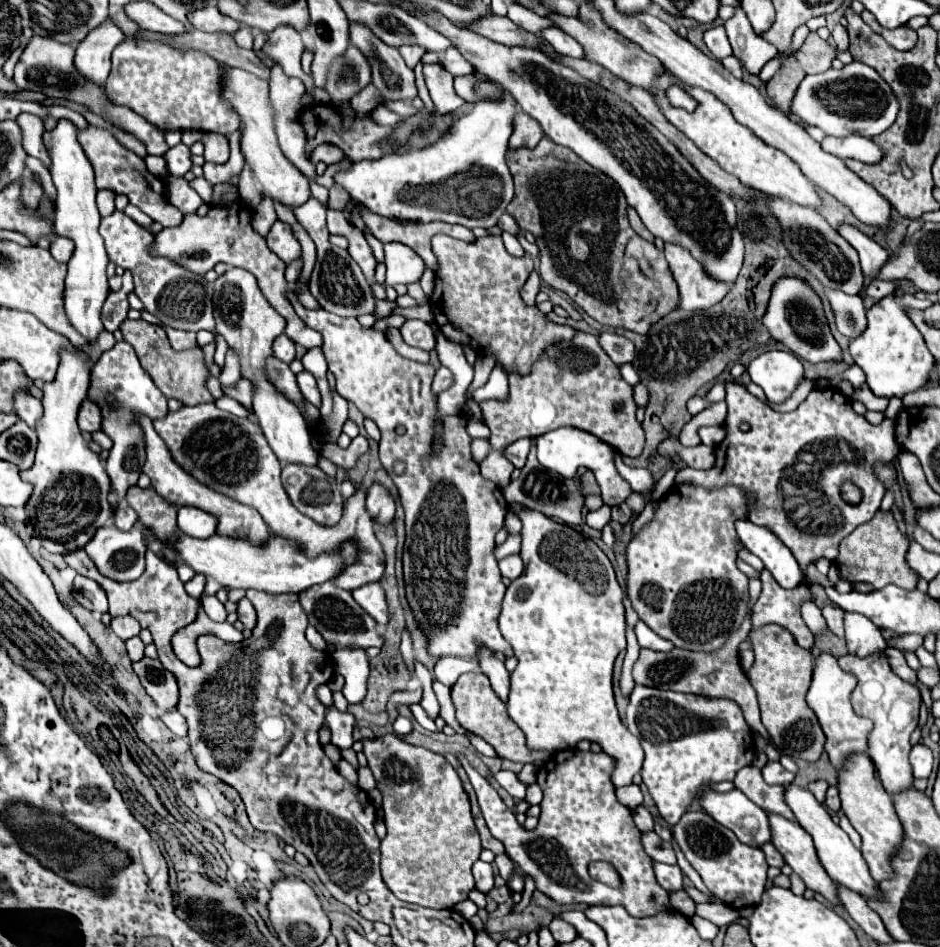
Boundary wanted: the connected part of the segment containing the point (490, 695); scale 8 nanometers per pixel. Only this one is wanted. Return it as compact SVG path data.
M465 673L457 679L457 683L451 687L451 697L457 709L457 721L471 731L473 735L483 737L489 745L495 747L501 759L519 761L519 763L531 763L531 765L543 765L551 753L547 751L531 751L525 745L525 735L515 727L515 721L507 715L505 703L495 695L495 691L489 685L489 679L483 673Z

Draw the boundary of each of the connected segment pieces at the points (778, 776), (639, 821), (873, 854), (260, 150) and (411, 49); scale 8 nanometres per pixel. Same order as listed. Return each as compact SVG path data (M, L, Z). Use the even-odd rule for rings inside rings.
M769 761L765 767L763 767L763 779L769 783L769 785L787 785L793 781L795 773L789 773L781 767L781 763L773 763Z
M643 805L637 807L637 809L633 809L633 821L635 821L635 825L639 827L639 831L653 831L655 821L653 821L651 813L649 813Z
M851 753L845 761L845 765L837 771L837 781L839 781L837 789L841 795L843 813L847 815L847 819L851 821L851 825L863 839L861 853L869 865L871 877L877 881L891 879L893 871L889 865L889 857L895 851L895 847L901 843L903 827L893 809L891 795L887 795L887 791L883 791L883 785L877 779L877 771L875 771L869 755L867 753Z
M227 67L225 77L223 77L223 97L241 115L241 121L243 121L241 151L247 159L247 165L253 169L257 187L263 191L263 195L271 197L273 201L283 203L285 207L295 209L303 205L311 197L309 179L279 149L277 135L275 135L275 123L273 123L273 107L269 99L269 83L243 69Z
M401 45L401 47L399 47L399 53L401 53L401 57L405 59L407 67L411 67L411 69L413 69L413 67L421 61L421 57L425 55L423 47L419 47L419 45Z

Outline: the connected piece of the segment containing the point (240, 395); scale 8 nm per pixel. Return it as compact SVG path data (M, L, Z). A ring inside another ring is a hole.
M241 379L239 383L237 383L237 387L233 387L233 389L227 389L227 387L223 387L223 391L227 393L227 395L231 395L231 397L235 397L241 405L245 405L249 411L251 411L251 421L255 421L255 415L253 415L253 407L251 407L251 395L253 395L253 389L251 389L251 383L247 383L245 379Z

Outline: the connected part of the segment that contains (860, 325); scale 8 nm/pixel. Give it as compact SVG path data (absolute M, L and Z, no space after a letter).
M825 289L825 295L835 313L835 325L841 335L857 339L867 329L865 307L859 295L847 295L837 289Z

